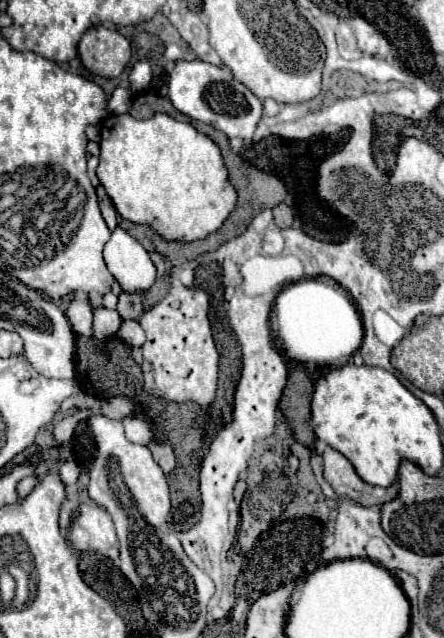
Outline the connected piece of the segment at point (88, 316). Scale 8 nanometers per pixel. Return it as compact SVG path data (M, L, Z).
M73 294L73 298L69 300L69 306L67 306L67 320L71 322L71 326L77 334L93 336L93 308L91 308L89 300L83 300L77 294Z

